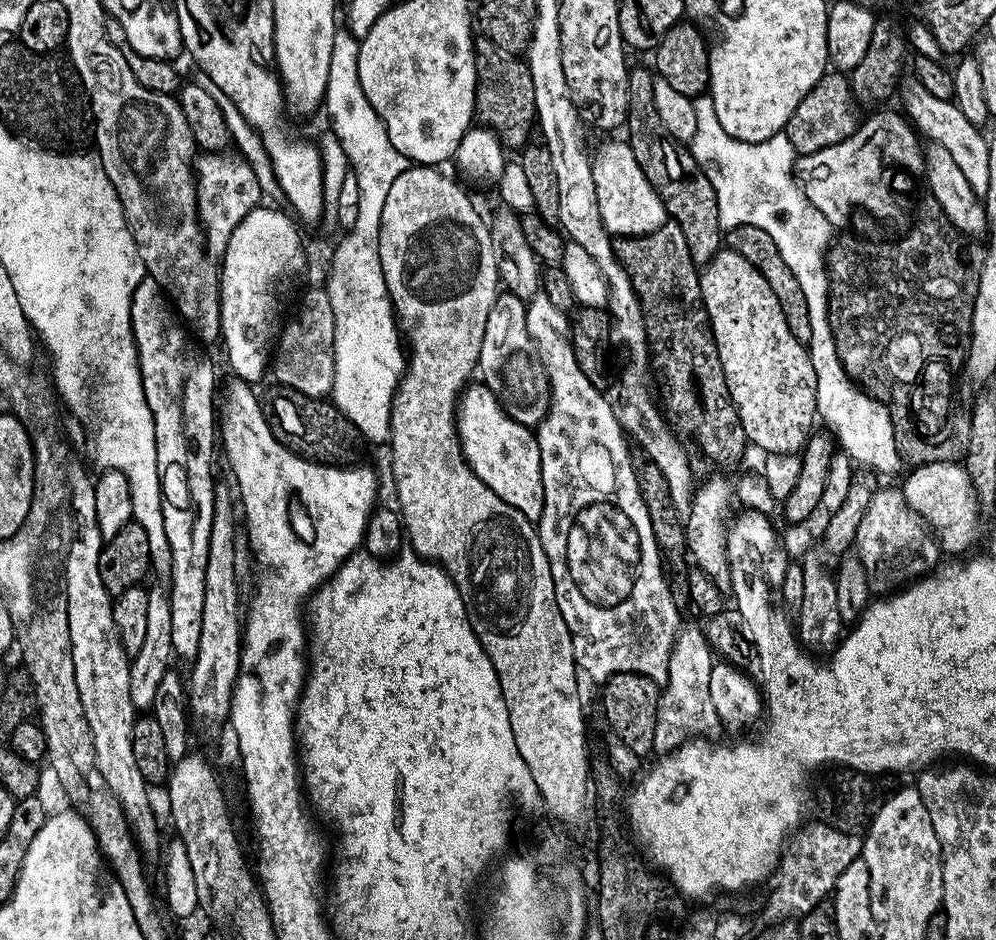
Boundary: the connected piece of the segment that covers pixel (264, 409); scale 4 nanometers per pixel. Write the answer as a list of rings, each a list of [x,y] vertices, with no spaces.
[[[271,385],[260,405],[260,411],[267,422],[269,435],[285,451],[306,460],[330,463],[337,466],[355,465],[362,452],[362,438],[359,428],[346,419],[339,407],[329,399],[312,399],[293,388],[284,385]]]

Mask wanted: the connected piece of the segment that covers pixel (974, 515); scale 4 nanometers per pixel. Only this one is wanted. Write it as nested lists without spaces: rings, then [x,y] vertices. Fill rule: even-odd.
[[[954,460],[915,465],[900,489],[904,501],[933,530],[945,554],[958,554],[966,551],[980,536],[979,499],[972,487],[972,479],[963,465]]]

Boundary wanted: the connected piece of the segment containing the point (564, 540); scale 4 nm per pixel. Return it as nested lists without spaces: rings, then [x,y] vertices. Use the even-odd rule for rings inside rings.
[[[543,294],[528,304],[526,328],[536,343],[536,354],[552,388],[552,407],[535,433],[542,462],[544,505],[538,521],[542,550],[550,562],[558,610],[566,618],[572,635],[576,667],[592,680],[603,682],[614,674],[633,672],[664,685],[676,633],[682,627],[678,605],[668,589],[664,565],[654,538],[650,514],[642,502],[636,464],[628,454],[626,433],[616,417],[616,408],[596,389],[594,381],[582,374],[576,349],[572,347],[570,320]]]

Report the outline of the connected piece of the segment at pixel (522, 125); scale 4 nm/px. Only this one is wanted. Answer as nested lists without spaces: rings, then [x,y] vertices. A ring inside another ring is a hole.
[[[489,40],[475,41],[476,45],[476,111],[475,119],[491,128],[505,149],[523,149],[529,143],[532,124],[537,123],[534,102],[534,82],[523,59],[499,51]]]

